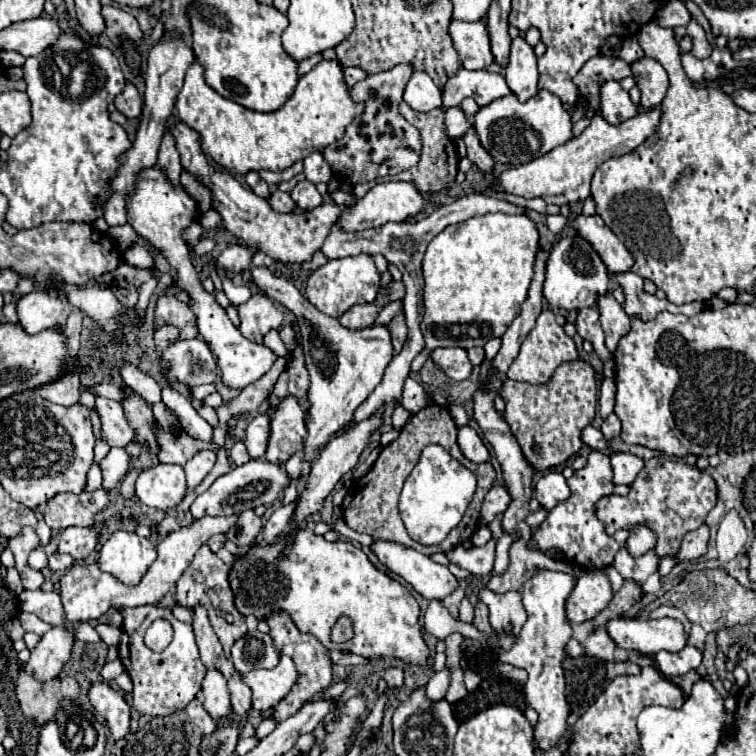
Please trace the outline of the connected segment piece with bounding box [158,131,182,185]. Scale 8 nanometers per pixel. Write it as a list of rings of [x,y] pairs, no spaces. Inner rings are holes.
[[[170,131],[162,137],[160,153],[158,153],[158,167],[166,169],[166,173],[168,173],[170,181],[174,181],[174,185],[180,181],[182,165],[180,165],[180,155],[178,155],[178,151],[176,151],[174,137],[172,137],[172,133],[170,133]]]

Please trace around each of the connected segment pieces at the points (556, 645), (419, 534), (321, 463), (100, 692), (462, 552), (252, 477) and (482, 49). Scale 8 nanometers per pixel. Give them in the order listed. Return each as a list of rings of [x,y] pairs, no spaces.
[[[538,569],[530,579],[526,579],[522,595],[528,619],[522,631],[518,633],[516,645],[508,653],[500,655],[502,663],[512,663],[528,671],[524,697],[528,707],[532,707],[538,713],[538,725],[534,737],[542,751],[548,751],[554,745],[558,745],[562,733],[566,731],[566,719],[570,713],[564,693],[564,669],[562,669],[562,659],[568,657],[564,647],[572,637],[572,625],[566,621],[564,615],[564,605],[566,597],[570,595],[570,589],[574,589],[574,577],[562,571]]]
[[[440,445],[424,447],[416,467],[412,469],[412,479],[410,481],[406,479],[402,493],[400,493],[398,509],[400,509],[400,517],[406,525],[408,535],[422,545],[441,543],[450,533],[450,529],[460,523],[474,495],[474,489],[476,489],[475,475],[456,461],[444,447]]]
[[[382,419],[362,421],[362,425],[356,425],[354,429],[350,429],[350,433],[346,433],[344,437],[332,439],[332,441],[328,441],[328,443],[322,447],[320,455],[318,455],[316,461],[312,463],[312,471],[310,471],[310,477],[308,477],[306,489],[300,491],[298,509],[296,509],[296,513],[294,513],[294,523],[300,523],[302,519],[306,519],[306,517],[310,517],[312,513],[316,513],[316,511],[322,509],[322,503],[324,503],[326,495],[334,489],[334,485],[342,479],[342,475],[348,473],[348,471],[356,465],[360,453],[362,453],[362,451],[366,449],[366,445],[368,445],[370,433],[372,433],[374,429],[378,429],[380,425],[382,425]]]
[[[94,683],[88,691],[88,697],[98,715],[104,719],[110,731],[110,739],[118,741],[126,737],[130,725],[130,707],[124,701],[124,695],[110,683]]]
[[[490,539],[484,547],[472,547],[472,549],[456,545],[446,553],[446,557],[450,563],[456,563],[460,569],[466,569],[472,575],[488,575],[492,573],[494,545],[496,545],[494,539]]]
[[[250,459],[246,465],[242,467],[234,467],[230,473],[220,475],[208,491],[204,491],[202,495],[198,495],[194,499],[194,503],[190,505],[190,513],[194,519],[212,515],[238,515],[246,509],[254,509],[258,505],[272,505],[278,495],[282,493],[282,489],[290,483],[290,477],[286,471],[282,471],[278,465],[268,463],[266,459]]]
[[[452,19],[448,31],[454,49],[458,51],[466,69],[486,69],[494,63],[494,55],[490,51],[490,37],[482,21],[466,23]]]

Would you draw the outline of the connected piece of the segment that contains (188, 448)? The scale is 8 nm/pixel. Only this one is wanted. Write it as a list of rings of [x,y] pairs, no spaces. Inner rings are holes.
[[[158,431],[158,441],[162,447],[158,459],[162,463],[176,463],[176,465],[186,465],[188,459],[192,459],[194,455],[198,455],[200,451],[210,447],[210,443],[194,439],[194,437],[190,441],[190,435],[186,435],[186,433],[180,433],[176,437],[174,433]]]

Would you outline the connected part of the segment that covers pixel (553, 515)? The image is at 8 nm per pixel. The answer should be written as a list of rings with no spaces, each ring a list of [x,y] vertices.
[[[592,451],[588,455],[588,465],[580,471],[574,471],[574,475],[568,479],[568,487],[572,491],[570,497],[548,513],[548,517],[544,519],[540,529],[532,535],[530,547],[538,549],[542,553],[548,553],[548,549],[558,547],[566,555],[568,561],[572,561],[580,567],[592,567],[592,561],[602,561],[602,567],[612,565],[614,555],[618,553],[620,545],[614,541],[614,537],[610,537],[604,531],[602,521],[598,521],[598,517],[594,515],[596,501],[604,495],[610,495],[614,489],[610,457],[600,451]]]

